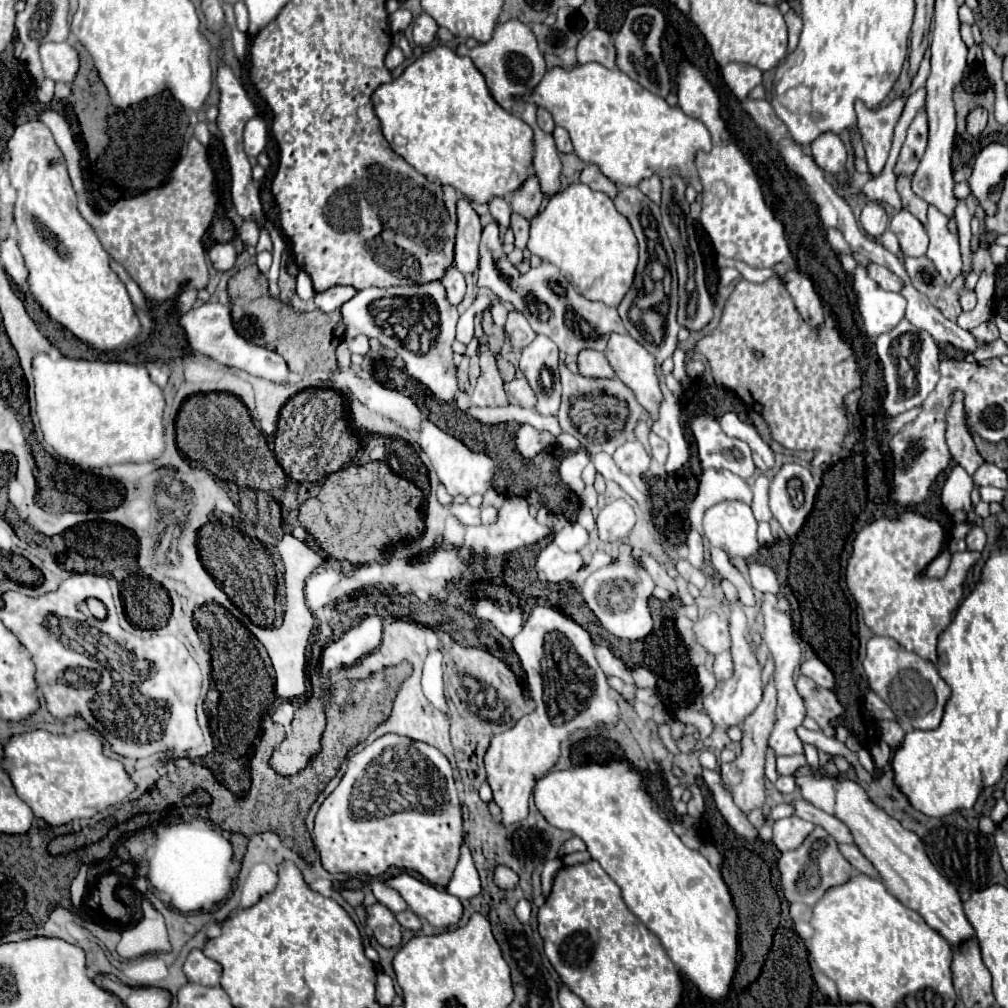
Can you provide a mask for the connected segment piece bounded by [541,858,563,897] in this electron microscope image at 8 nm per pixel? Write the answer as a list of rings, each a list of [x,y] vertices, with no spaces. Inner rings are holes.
[[[558,858],[545,862],[541,875],[541,889],[542,889],[543,897],[549,897],[549,893],[551,893],[554,877],[562,866],[563,863]]]

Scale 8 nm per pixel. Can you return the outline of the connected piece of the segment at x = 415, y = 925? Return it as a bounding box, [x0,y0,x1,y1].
[395,909,421,931]

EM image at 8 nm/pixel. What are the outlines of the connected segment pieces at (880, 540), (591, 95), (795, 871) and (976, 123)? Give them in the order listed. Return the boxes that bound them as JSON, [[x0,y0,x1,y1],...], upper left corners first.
[[845,510,981,665],[517,63,711,187],[777,827,853,905],[967,107,987,135]]

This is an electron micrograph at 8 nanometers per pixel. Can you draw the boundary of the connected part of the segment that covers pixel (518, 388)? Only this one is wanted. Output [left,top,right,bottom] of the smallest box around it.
[503,379,535,409]

